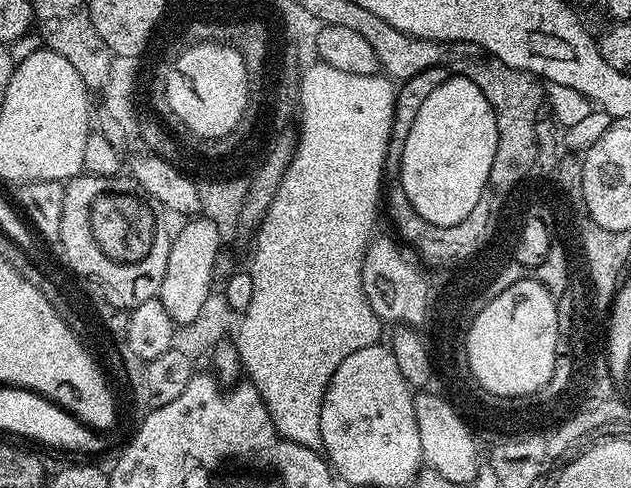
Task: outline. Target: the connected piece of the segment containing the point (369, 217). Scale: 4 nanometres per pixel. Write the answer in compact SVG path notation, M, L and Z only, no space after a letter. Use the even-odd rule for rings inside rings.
M314 61L310 68L308 66L301 72L301 83L299 85L298 107L300 108L300 118L302 117L302 132L297 132L296 140L297 147L294 151L294 156L291 157L291 163L287 167L287 171L283 175L283 180L280 181L279 188L276 189L274 200L270 208L266 211L260 223L256 227L258 233L258 252L254 255L254 260L248 264L248 270L252 277L252 301L249 302L245 311L241 312L240 322L237 324L236 332L238 331L238 339L236 338L236 346L238 348L238 359L241 361L245 374L248 376L249 382L253 383L254 388L262 395L264 405L268 409L268 413L272 417L272 421L276 425L276 429L285 439L296 441L305 447L313 447L315 449L321 448L322 434L320 433L320 409L324 401L324 393L328 389L328 385L332 381L332 373L336 373L336 369L340 369L340 361L344 361L344 357L348 357L352 353L356 353L356 349L364 349L365 347L375 346L379 342L378 339L384 330L384 324L381 319L376 317L376 313L372 313L372 305L368 305L368 297L364 297L364 285L362 284L362 262L364 261L364 253L366 247L370 244L372 236L375 234L374 222L378 219L378 203L380 207L380 200L384 195L384 176L383 167L386 159L386 146L390 140L390 130L392 129L392 117L394 116L394 96L396 94L396 87L393 82L385 74L379 73L377 75L357 75L356 73L344 73L341 69L332 69L332 65L323 63L321 61Z

